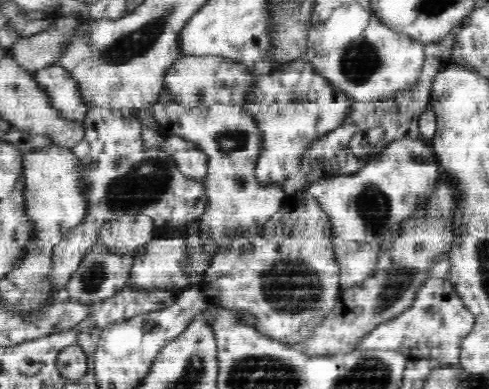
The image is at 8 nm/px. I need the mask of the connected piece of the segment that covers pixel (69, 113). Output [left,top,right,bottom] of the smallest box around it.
[32,65,87,123]

